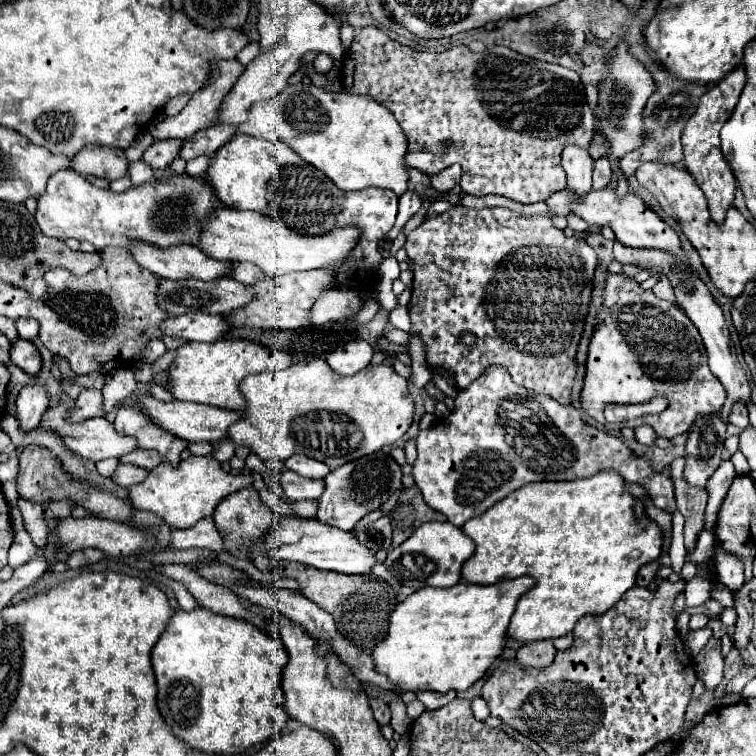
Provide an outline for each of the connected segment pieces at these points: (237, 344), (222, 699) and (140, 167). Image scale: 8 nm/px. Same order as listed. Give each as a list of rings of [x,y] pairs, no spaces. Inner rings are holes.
[[[223,339],[223,341],[213,341],[213,343],[183,343],[177,349],[177,355],[167,371],[169,381],[167,381],[165,389],[173,395],[173,399],[179,399],[179,401],[193,401],[193,403],[211,405],[211,407],[229,409],[229,411],[243,411],[245,401],[243,401],[243,395],[239,393],[239,383],[251,373],[281,371],[281,369],[287,369],[289,365],[291,365],[291,357],[285,351],[273,351],[273,349],[261,347],[251,341],[233,341],[233,339],[225,341]]]
[[[197,607],[193,611],[177,609],[169,619],[165,633],[159,637],[157,645],[151,651],[159,689],[159,711],[173,733],[189,743],[191,749],[215,755],[241,753],[251,745],[279,733],[289,719],[283,709],[285,695],[281,689],[281,673],[287,665],[287,659],[289,657],[281,639],[257,629],[243,619],[217,615],[203,607]]]
[[[135,161],[129,165],[129,177],[131,177],[131,187],[141,187],[145,183],[159,181],[157,175],[153,173],[153,169],[143,161]]]

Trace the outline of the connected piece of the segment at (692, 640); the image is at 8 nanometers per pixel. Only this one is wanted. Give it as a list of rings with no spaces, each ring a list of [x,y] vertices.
[[[703,627],[701,631],[689,631],[687,639],[685,639],[685,645],[689,647],[691,655],[697,655],[701,651],[701,647],[711,639],[711,629],[709,627]]]

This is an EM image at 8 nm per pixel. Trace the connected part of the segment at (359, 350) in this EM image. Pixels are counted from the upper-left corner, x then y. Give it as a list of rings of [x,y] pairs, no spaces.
[[[351,341],[329,353],[329,367],[341,377],[353,377],[371,363],[373,347],[367,341]]]

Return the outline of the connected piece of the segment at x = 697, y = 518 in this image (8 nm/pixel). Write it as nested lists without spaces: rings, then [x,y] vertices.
[[[677,457],[671,463],[671,475],[675,481],[675,495],[677,495],[677,509],[685,517],[685,543],[687,553],[693,553],[697,547],[699,533],[705,529],[705,507],[707,507],[707,491],[691,491],[689,485],[683,485],[683,467],[685,457]]]

